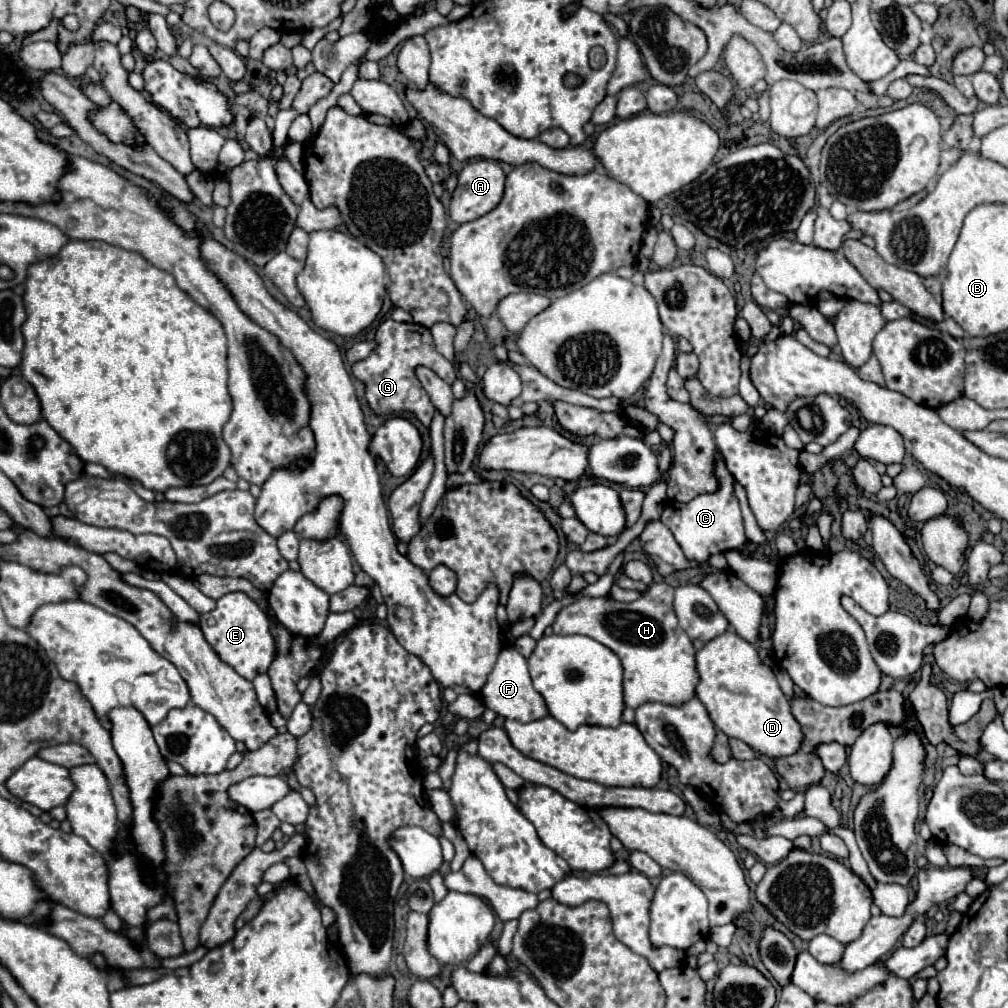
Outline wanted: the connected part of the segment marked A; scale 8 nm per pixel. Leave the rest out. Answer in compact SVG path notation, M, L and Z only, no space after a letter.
M482 158L469 162L459 172L459 182L457 182L457 188L451 196L451 206L449 206L451 220L457 224L465 224L465 222L485 216L501 202L503 190L505 190L505 172L503 172L500 162Z

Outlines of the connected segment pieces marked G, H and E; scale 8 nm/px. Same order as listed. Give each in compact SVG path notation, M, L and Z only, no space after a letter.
M387 318L377 328L375 340L377 340L377 348L371 352L371 356L353 364L351 370L351 374L365 384L365 396L369 400L369 406L377 412L377 415L413 412L425 426L429 426L435 408L415 376L415 366L421 364L433 368L433 372L441 376L447 384L453 384L453 380L457 378L455 366L435 350L429 328L419 324L399 324Z
M665 582L651 584L635 602L617 602L609 596L581 596L559 610L553 632L583 634L613 650L625 670L623 692L625 706L629 708L637 708L645 702L683 704L695 696L695 684L699 680L695 670L695 648L677 622L673 612L673 588Z
M231 592L221 596L215 610L201 614L199 628L217 656L245 680L253 680L257 674L267 672L275 654L275 642L269 632L269 618L247 594Z

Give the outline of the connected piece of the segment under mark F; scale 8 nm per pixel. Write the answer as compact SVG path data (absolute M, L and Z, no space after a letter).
M505 646L499 652L499 658L497 658L493 670L489 672L487 682L481 688L479 696L489 710L493 710L495 714L499 714L503 718L509 718L509 720L533 722L533 720L539 720L539 718L549 714L547 706L545 706L545 700L541 698L541 694L531 684L529 670L527 670L527 660L513 646Z

